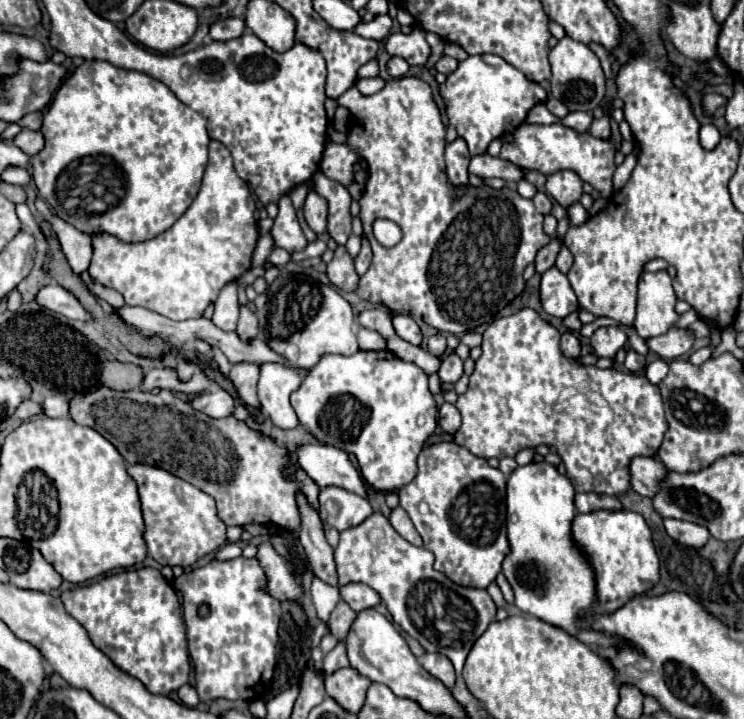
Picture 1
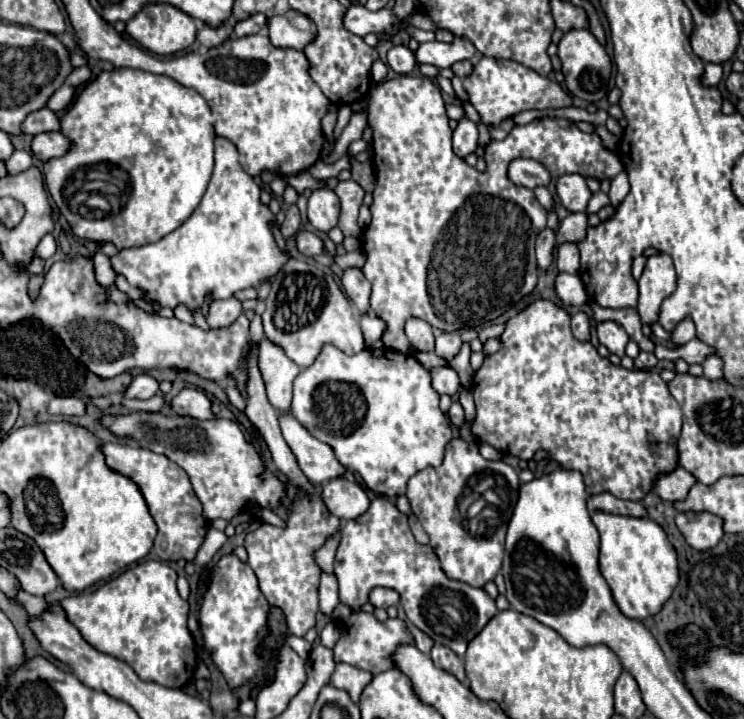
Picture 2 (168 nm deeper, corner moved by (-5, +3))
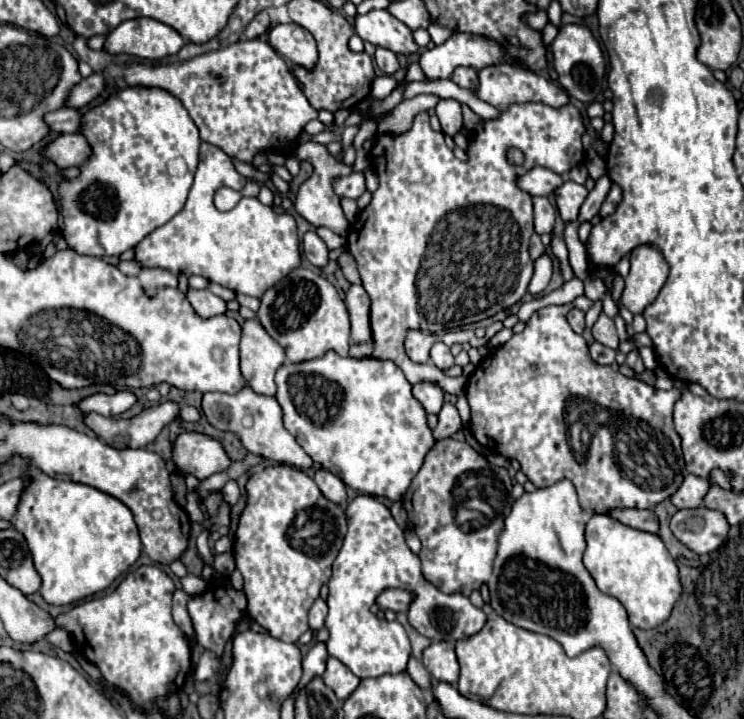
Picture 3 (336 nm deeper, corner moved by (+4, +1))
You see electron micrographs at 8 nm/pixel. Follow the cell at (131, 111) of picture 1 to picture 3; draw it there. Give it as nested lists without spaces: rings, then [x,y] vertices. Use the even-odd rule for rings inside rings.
[[[133,85],[111,93],[101,105],[87,109],[81,115],[81,133],[87,137],[91,155],[79,165],[81,173],[77,177],[61,177],[57,183],[63,239],[81,255],[121,255],[183,209],[199,163],[199,129],[175,95],[161,87]]]

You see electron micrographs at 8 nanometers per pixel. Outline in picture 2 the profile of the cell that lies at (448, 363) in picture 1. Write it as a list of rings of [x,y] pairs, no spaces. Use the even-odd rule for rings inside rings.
[[[436,367],[432,369],[432,387],[436,389],[436,393],[440,395],[454,395],[460,389],[460,379],[458,373],[452,367]]]

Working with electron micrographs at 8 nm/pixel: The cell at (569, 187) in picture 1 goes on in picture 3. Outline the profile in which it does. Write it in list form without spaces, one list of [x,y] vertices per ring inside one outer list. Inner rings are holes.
[[[565,181],[561,187],[555,189],[555,203],[559,207],[559,213],[563,217],[563,221],[573,221],[579,213],[581,203],[587,197],[587,189],[575,181]]]

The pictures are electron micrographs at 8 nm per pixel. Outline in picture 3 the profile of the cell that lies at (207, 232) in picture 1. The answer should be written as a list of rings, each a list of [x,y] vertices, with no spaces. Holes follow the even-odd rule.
[[[201,143],[199,151],[199,167],[195,173],[195,183],[189,191],[185,207],[163,227],[155,229],[151,235],[147,235],[137,247],[135,247],[135,261],[145,267],[159,267],[175,277],[179,273],[185,273],[185,277],[201,275],[213,283],[219,283],[235,293],[261,297],[267,287],[281,281],[291,269],[299,267],[299,239],[297,239],[297,225],[295,219],[287,213],[277,213],[273,207],[263,205],[259,199],[253,197],[241,197],[241,201],[231,211],[219,211],[213,203],[213,195],[219,187],[231,187],[235,191],[241,191],[247,183],[245,177],[241,177],[227,153],[223,153],[219,147],[211,143]]]

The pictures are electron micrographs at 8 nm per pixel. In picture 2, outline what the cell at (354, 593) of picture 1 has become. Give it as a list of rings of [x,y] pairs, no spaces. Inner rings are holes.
[[[376,587],[372,593],[370,593],[370,603],[374,607],[392,607],[392,605],[398,605],[400,601],[400,595],[394,591],[394,589],[386,589],[386,587]]]

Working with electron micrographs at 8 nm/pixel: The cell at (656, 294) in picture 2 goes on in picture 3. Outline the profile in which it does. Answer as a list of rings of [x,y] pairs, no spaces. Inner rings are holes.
[[[637,247],[631,253],[631,271],[625,277],[625,289],[621,295],[621,303],[633,313],[643,313],[661,287],[665,285],[669,275],[669,265],[663,255],[653,247]]]

